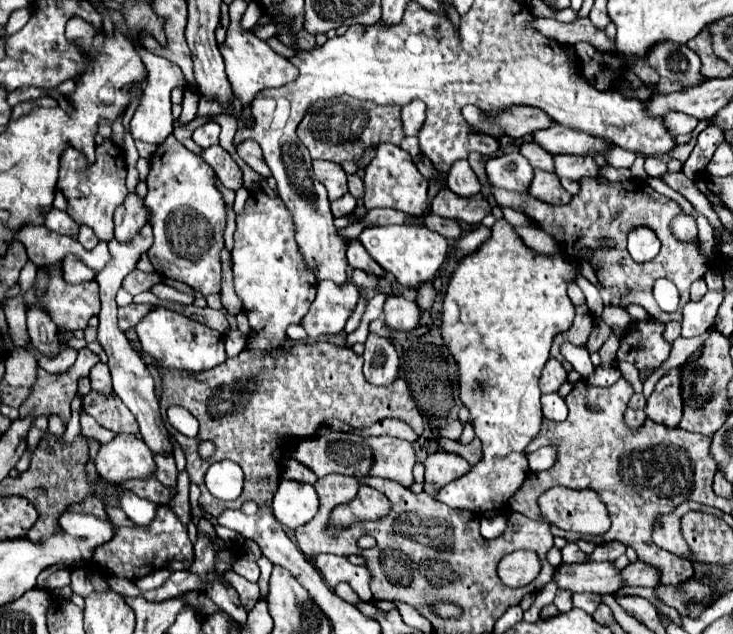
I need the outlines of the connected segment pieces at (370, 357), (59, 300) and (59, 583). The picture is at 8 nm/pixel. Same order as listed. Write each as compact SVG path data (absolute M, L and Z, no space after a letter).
M369 333L365 341L365 365L363 375L365 381L377 387L387 387L399 377L399 355L391 341L385 337Z
M49 265L51 283L45 295L45 305L53 313L57 327L67 331L85 329L87 321L99 313L99 289L95 281L81 285L65 285L59 265Z
M63 569L63 571L55 571L53 575L49 575L47 579L47 589L53 591L53 589L59 589L59 587L65 587L69 585L69 571Z

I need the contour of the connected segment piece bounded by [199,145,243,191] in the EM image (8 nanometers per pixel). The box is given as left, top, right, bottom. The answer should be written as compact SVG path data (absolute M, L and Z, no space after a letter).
M221 145L203 149L199 155L201 155L203 161L207 161L207 163L215 169L215 173L217 173L219 179L221 179L221 183L223 183L227 189L237 191L237 189L243 185L243 173L241 173L239 165L235 163L235 159L233 159Z

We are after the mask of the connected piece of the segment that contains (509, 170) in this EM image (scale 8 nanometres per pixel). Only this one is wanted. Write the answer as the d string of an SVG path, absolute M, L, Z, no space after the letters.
M517 151L491 159L485 165L485 171L493 187L503 187L511 191L527 191L533 179L533 167Z

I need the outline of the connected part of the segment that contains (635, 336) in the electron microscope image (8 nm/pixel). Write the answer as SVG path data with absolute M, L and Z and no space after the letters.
M657 319L633 323L629 333L621 339L617 359L633 363L639 371L661 365L669 357L669 343L663 341L661 329L663 323Z

